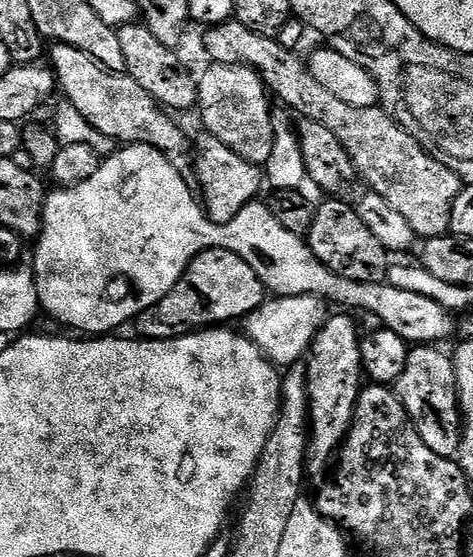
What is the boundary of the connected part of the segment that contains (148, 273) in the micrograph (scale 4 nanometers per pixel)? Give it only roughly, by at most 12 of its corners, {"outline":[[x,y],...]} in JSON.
{"outline":[[133,143],[43,206],[40,308],[115,333],[210,247],[272,296],[368,311],[409,345],[447,308],[349,281],[266,202],[214,223]]}

